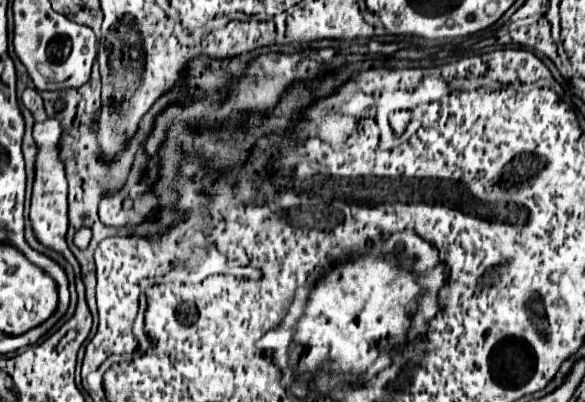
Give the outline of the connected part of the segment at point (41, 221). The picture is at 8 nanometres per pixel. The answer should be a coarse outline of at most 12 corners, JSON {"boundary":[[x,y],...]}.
{"boundary":[[34,124],[36,238],[70,256],[62,126]]}

